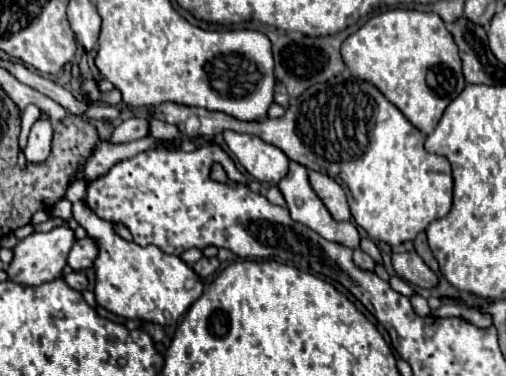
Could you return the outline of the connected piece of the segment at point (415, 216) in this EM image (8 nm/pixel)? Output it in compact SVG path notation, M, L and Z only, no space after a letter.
M343 72L341 76L313 84L305 94L301 94L297 100L291 102L285 116L281 118L265 118L259 122L243 122L235 120L229 114L223 112L209 112L205 108L193 108L193 106L181 106L173 102L159 104L151 108L151 116L157 120L165 120L169 124L175 124L181 134L185 134L185 120L189 116L197 116L201 122L199 136L213 138L221 130L235 130L245 134L255 134L267 144L273 144L281 148L289 160L309 168L323 172L331 176L347 194L347 202L351 208L351 216L371 238L383 240L391 246L397 246L401 242L413 240L419 232L423 232L433 220L439 220L447 216L453 200L453 178L451 178L451 164L445 156L429 154L423 148L425 134L421 134L403 114L397 106L393 106L373 84L359 80L351 76L351 72Z

